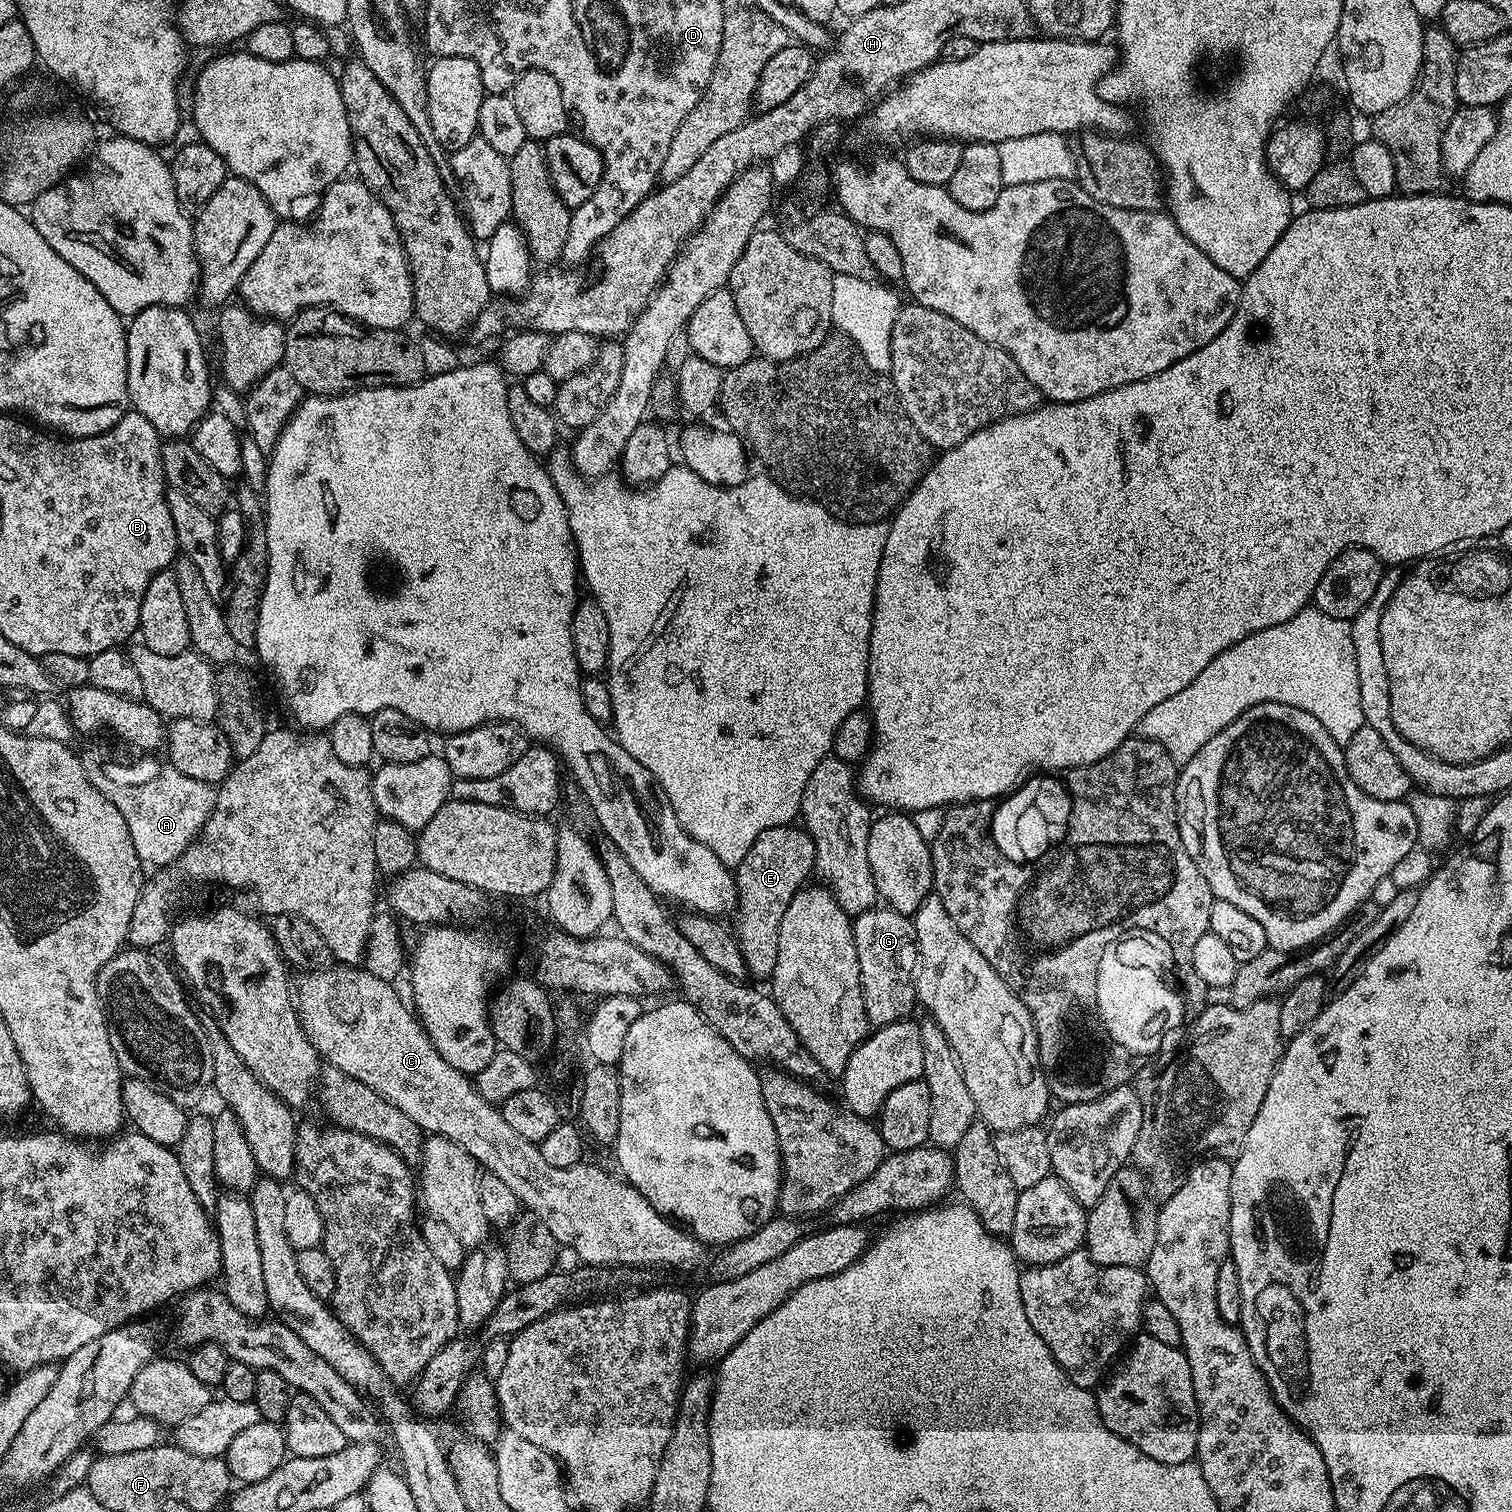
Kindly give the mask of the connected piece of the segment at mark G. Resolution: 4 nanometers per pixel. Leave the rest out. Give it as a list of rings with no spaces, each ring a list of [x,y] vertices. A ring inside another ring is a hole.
[[[877,906],[869,912],[861,912],[852,920],[852,933],[856,939],[862,1002],[866,1006],[869,1025],[883,1026],[909,1019],[913,1015],[912,1007],[917,1007],[918,1004],[915,923],[903,912],[896,912],[887,906]]]

